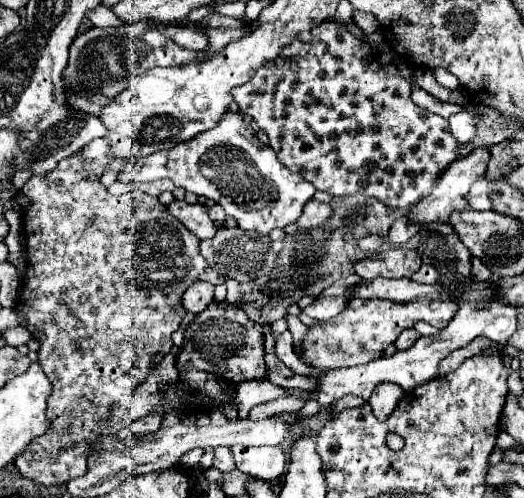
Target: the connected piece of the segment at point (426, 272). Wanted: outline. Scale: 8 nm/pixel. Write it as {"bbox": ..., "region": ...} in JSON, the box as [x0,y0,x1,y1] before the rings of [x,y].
{"bbox":[412,267,440,283],"region":[[[420,267],[420,271],[416,271],[412,275],[412,281],[418,281],[418,283],[436,283],[436,279],[440,277],[440,273],[434,269],[434,267]]]}

